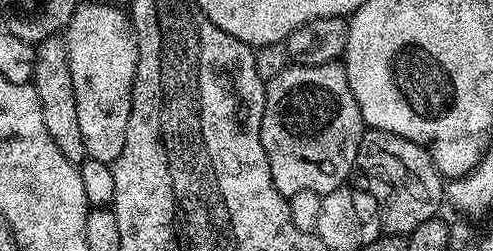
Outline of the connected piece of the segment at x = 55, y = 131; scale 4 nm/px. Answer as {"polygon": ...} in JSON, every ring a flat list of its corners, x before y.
{"polygon":[[57,35,49,36,36,46,36,63,32,86,39,96,43,121,52,142,58,147,69,162,79,165,85,161,87,154,85,144,79,135,79,117,76,114,74,83,67,59,64,40]]}

